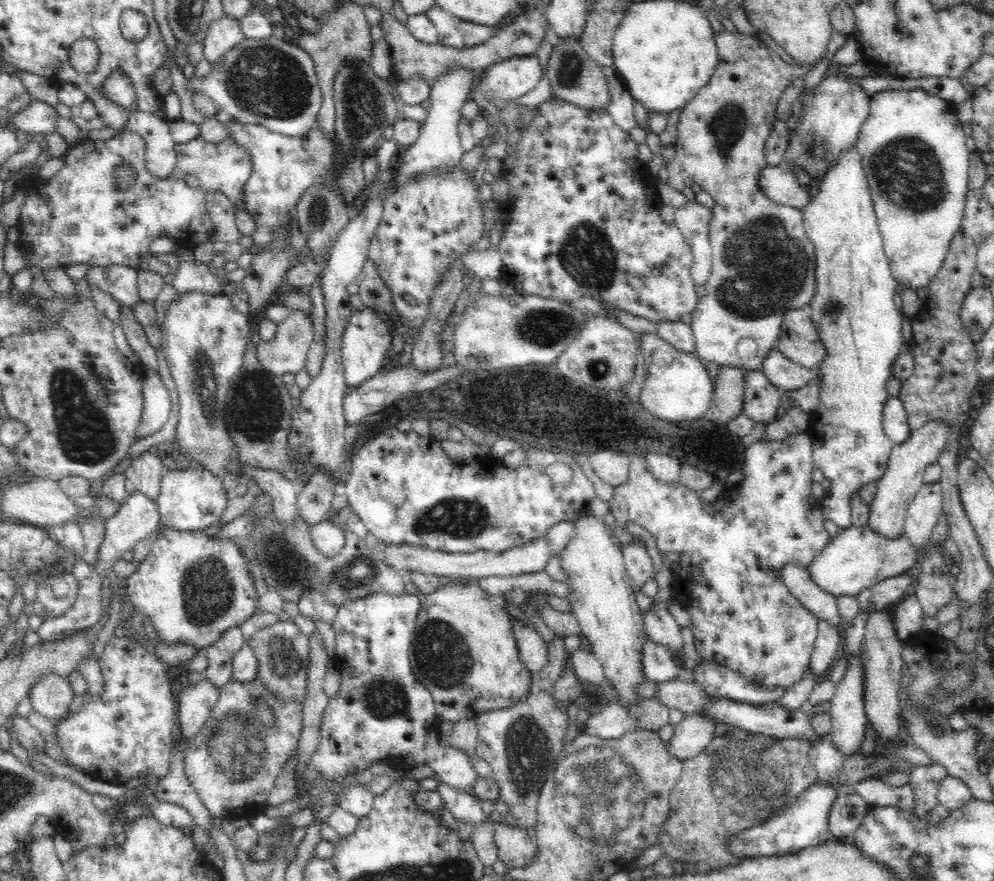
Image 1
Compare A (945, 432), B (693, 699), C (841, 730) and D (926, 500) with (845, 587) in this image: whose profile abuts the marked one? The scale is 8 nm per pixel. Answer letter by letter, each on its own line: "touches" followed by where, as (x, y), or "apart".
A: touches (884, 535)
B: apart
C: apart
D: touches (911, 543)

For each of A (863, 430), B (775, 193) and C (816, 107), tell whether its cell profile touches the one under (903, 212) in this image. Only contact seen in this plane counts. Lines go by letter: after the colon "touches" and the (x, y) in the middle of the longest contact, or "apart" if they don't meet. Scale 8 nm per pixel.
A: touches (874, 213)
B: apart
C: touches (864, 120)

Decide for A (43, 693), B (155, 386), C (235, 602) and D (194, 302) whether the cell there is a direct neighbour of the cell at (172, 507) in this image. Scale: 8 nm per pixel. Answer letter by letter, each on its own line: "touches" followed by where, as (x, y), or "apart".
A: apart
B: apart
C: touches (170, 526)
D: touches (211, 473)

